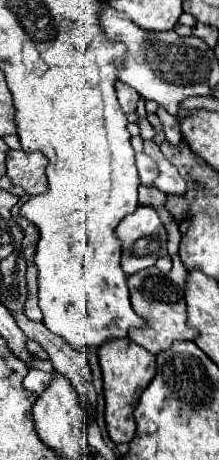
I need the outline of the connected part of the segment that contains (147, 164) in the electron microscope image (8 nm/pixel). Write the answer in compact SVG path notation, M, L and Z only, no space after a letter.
M143 152L137 154L135 160L137 160L137 168L139 168L141 184L151 186L151 184L155 182L155 178L157 178L157 166L155 166L155 162L153 162L147 154L143 154Z

